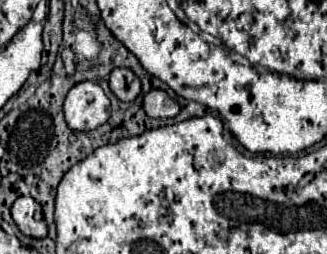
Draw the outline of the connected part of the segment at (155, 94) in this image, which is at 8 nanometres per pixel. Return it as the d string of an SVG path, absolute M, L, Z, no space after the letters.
M150 90L144 96L142 106L150 118L174 118L180 112L178 102L172 100L164 90Z

